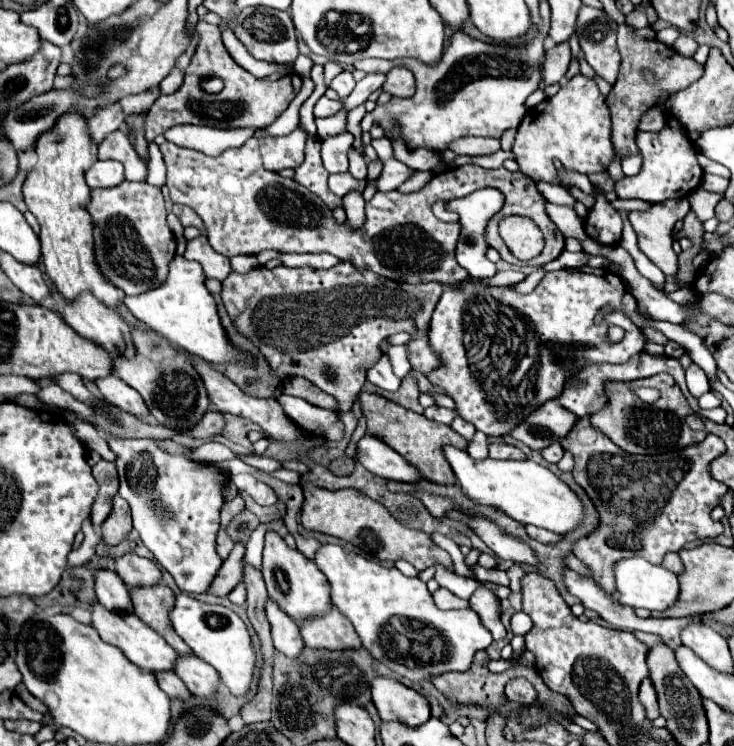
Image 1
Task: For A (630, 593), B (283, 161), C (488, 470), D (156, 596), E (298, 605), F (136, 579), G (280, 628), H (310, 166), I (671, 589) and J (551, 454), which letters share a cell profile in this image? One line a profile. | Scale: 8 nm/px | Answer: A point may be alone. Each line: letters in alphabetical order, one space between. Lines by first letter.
A I
B
C
D
E
F
G
H
J

